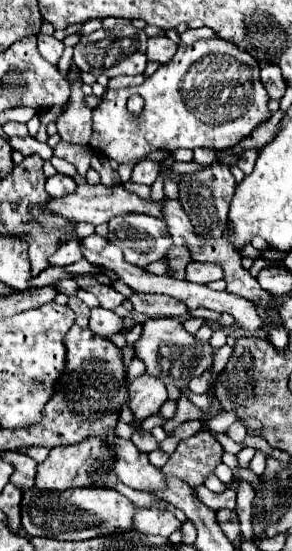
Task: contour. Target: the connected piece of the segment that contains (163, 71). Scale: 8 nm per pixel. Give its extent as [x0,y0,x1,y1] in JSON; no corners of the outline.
[89,39,271,163]

